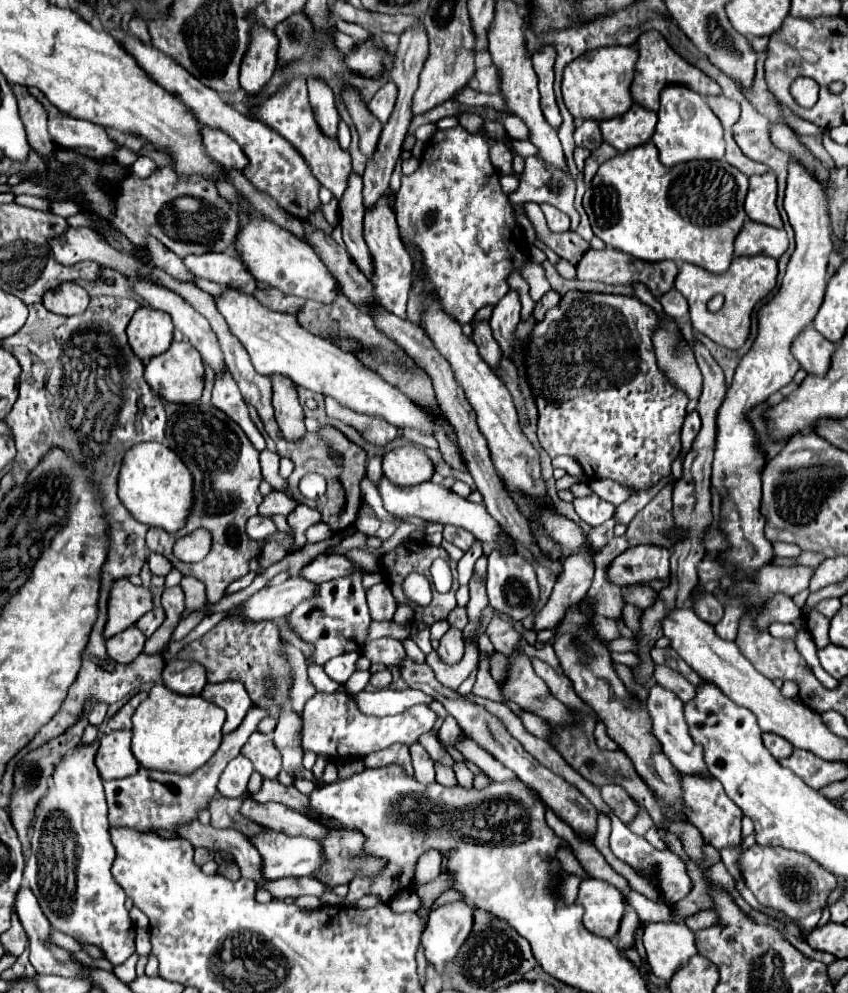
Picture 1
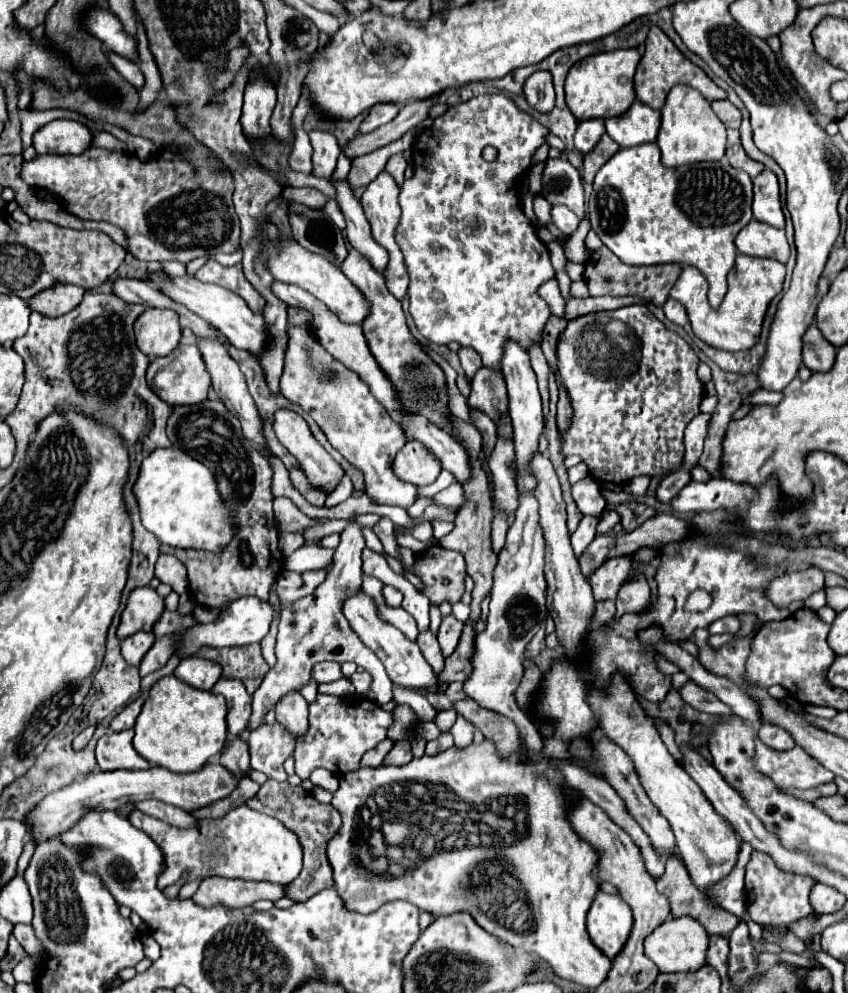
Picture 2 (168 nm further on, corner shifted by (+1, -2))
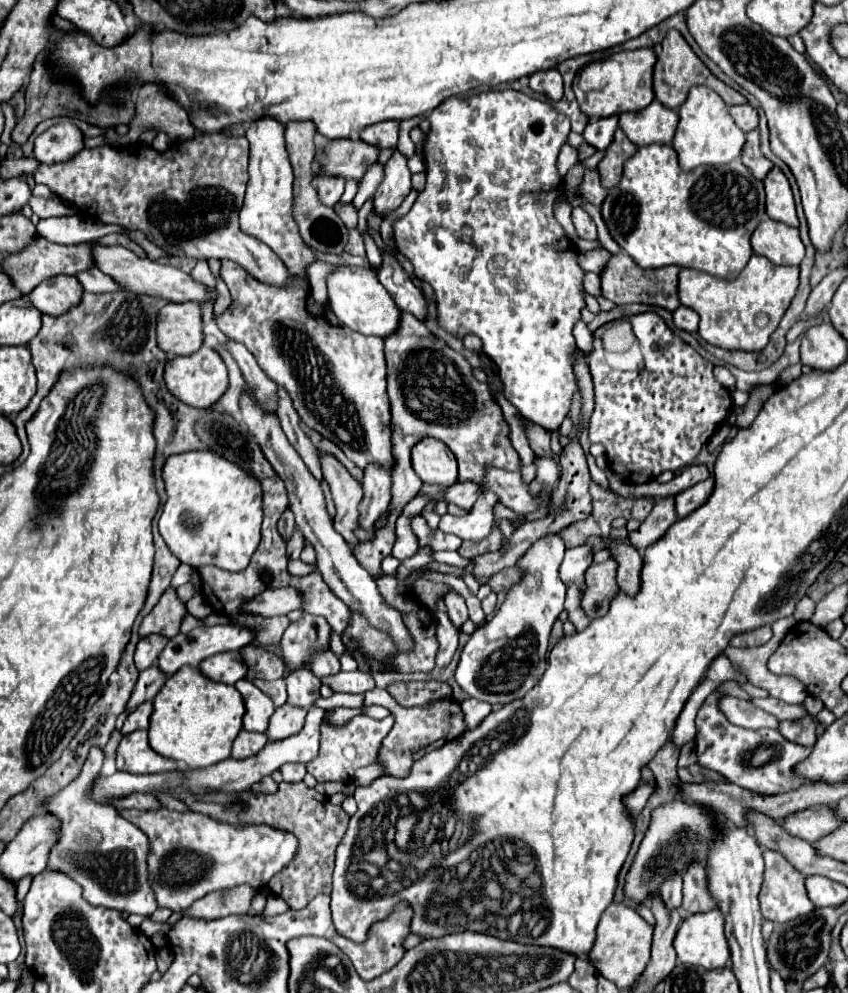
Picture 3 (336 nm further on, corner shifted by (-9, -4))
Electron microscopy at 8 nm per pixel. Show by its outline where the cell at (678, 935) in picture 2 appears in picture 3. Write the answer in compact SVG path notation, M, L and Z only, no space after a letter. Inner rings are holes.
M710 910L688 916L680 924L672 946L682 964L702 966L706 970L722 968L730 958L722 914Z

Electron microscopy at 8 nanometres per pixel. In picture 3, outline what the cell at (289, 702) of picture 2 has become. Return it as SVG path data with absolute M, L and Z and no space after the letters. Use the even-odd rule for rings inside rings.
M296 670L286 678L288 688L288 704L300 708L312 708L312 704L320 698L320 680L310 670Z

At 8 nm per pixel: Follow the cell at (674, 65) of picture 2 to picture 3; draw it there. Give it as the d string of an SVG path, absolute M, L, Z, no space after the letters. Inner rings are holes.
M668 30L666 32L666 38L662 40L662 52L658 54L658 60L656 60L656 66L654 66L654 94L656 94L656 100L660 100L664 106L676 110L686 100L688 90L692 86L696 86L696 84L702 84L702 86L712 88L728 106L744 104L746 102L746 98L740 92L736 92L734 88L726 86L722 80L718 80L702 64L702 60L692 52L692 48L688 46L688 42L682 38L682 34L678 30Z

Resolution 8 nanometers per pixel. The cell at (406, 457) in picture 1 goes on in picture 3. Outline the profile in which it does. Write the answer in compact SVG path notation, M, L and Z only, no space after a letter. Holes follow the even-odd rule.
M422 438L412 448L412 468L426 484L450 486L458 480L458 464L448 446L436 438Z

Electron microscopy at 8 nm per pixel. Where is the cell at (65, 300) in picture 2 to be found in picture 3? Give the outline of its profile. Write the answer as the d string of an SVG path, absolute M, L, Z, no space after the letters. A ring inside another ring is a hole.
M56 276L36 286L36 290L28 298L42 314L62 316L80 302L82 294L84 288L76 280L76 276Z

